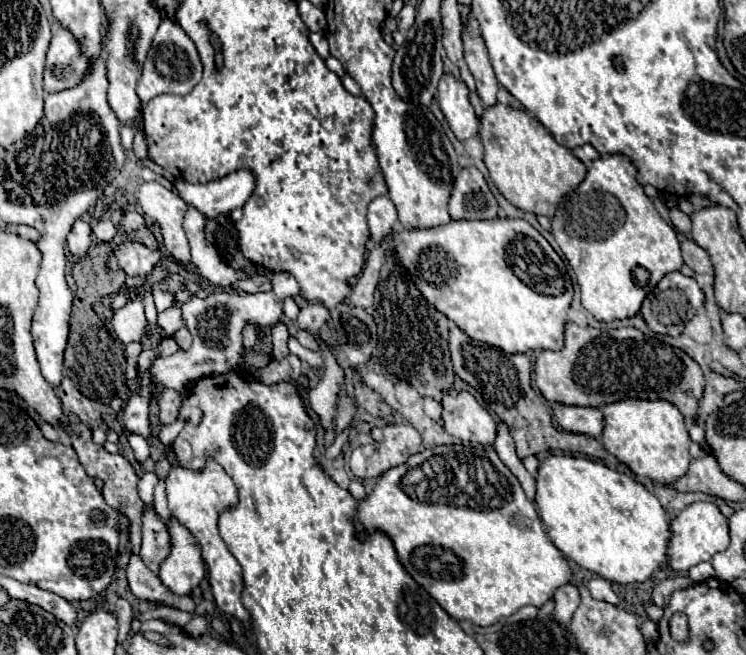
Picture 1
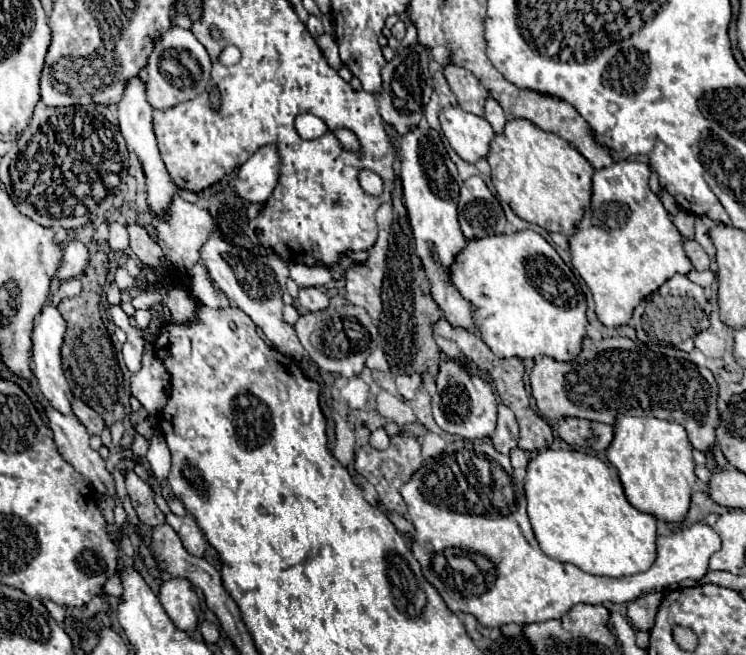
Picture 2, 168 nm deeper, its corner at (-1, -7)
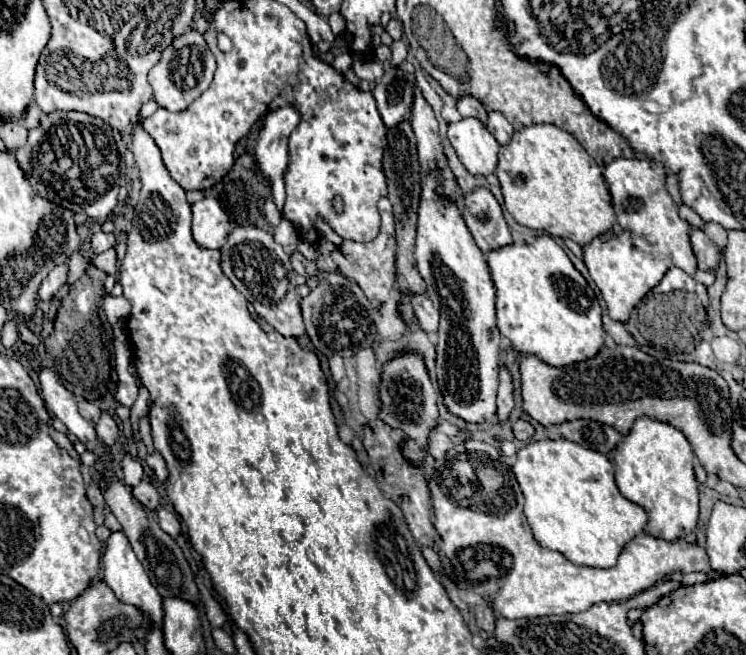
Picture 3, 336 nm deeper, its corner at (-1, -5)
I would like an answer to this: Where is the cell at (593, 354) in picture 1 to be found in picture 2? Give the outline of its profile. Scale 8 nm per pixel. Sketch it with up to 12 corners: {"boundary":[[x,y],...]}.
{"boundary":[[628,337],[530,373],[546,419],[646,415],[716,443],[712,373]]}

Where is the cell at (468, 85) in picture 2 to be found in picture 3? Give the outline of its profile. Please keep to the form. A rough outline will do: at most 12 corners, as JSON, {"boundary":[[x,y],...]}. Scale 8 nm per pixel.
{"boundary":[[474,97],[458,99],[462,117],[488,119],[486,109]]}

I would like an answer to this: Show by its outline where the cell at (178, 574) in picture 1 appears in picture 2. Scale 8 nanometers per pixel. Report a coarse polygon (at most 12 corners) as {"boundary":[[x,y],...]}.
{"boundary":[[188,579],[160,587],[160,603],[178,629],[196,629],[200,603]]}

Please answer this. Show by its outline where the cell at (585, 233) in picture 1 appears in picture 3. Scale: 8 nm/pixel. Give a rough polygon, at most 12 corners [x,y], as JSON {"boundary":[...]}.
{"boundary":[[614,159],[616,227],[584,247],[608,313],[628,321],[670,267],[696,273],[664,165]]}

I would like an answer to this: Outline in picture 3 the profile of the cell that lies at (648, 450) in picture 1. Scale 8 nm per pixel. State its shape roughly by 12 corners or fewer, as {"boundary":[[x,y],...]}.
{"boundary":[[636,419],[614,451],[620,493],[646,533],[698,525],[694,453],[682,431]]}

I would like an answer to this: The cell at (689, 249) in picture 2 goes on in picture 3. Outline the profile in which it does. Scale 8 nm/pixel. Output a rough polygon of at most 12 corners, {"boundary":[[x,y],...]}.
{"boundary":[[692,229],[690,241],[700,271],[716,271],[718,245],[702,229]]}

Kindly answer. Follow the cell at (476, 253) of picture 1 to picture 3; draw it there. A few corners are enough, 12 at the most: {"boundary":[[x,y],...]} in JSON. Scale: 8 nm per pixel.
{"boundary":[[550,235],[490,251],[498,329],[554,367],[604,347],[602,307]]}

